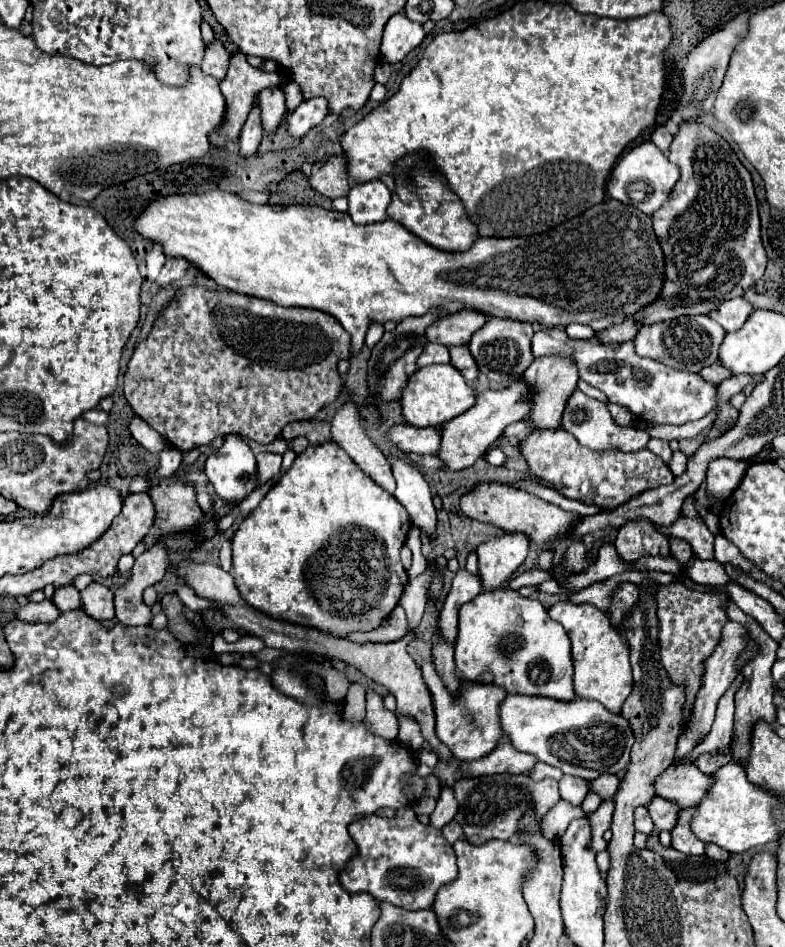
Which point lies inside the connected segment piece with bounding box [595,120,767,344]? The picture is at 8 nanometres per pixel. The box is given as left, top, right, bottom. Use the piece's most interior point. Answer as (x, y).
(709, 230)

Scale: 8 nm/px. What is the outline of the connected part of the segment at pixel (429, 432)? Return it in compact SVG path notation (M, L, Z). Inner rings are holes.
M399 424L391 428L391 442L401 452L435 454L439 452L439 428L415 428L411 424Z

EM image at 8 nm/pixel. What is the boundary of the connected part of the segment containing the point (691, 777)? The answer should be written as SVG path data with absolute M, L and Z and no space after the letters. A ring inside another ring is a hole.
M673 764L655 782L657 796L677 802L681 808L699 804L711 788L711 776L703 774L695 764Z

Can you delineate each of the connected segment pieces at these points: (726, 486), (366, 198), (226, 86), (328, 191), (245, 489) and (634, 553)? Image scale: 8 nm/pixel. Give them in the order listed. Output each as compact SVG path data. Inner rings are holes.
M719 458L719 460L711 460L709 470L707 470L707 492L713 498L713 508L715 512L717 502L725 500L727 496L731 496L737 486L741 484L745 470L747 470L749 462L745 464L745 460L731 460L731 458Z
M379 180L353 186L349 192L349 216L355 224L375 224L389 220L387 206L391 192Z
M237 52L231 56L229 60L229 70L227 70L227 76L221 80L221 92L225 96L225 102L227 102L227 116L225 116L225 122L223 126L211 134L211 142L217 146L217 148L225 148L227 142L231 142L233 138L239 136L245 120L247 120L247 114L251 110L251 104L253 104L253 98L255 94L259 94L261 90L265 88L280 86L284 81L284 76L281 72L261 72L257 68L253 68L249 62L247 62L247 56L243 52Z
M329 156L327 160L315 162L309 184L311 184L311 188L315 188L315 192L319 192L321 196L327 196L331 200L335 200L339 196L347 196L351 184L347 178L345 158Z
M227 434L221 448L207 458L205 474L217 496L225 502L241 502L255 488L255 454L241 436Z
M637 518L621 526L615 540L617 556L625 564L635 564L645 556L669 556L669 540L659 534L647 518Z

